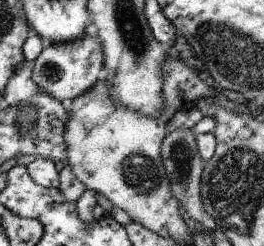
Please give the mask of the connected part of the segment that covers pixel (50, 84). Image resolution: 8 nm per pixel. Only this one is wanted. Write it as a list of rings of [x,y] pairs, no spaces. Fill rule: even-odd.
[[[91,27],[86,36],[80,40],[74,40],[68,44],[56,44],[56,46],[46,44],[34,62],[32,80],[40,88],[40,92],[44,90],[48,96],[67,104],[76,96],[88,92],[96,84],[103,75],[104,66],[105,53],[102,52],[101,41],[98,39],[95,29]]]

